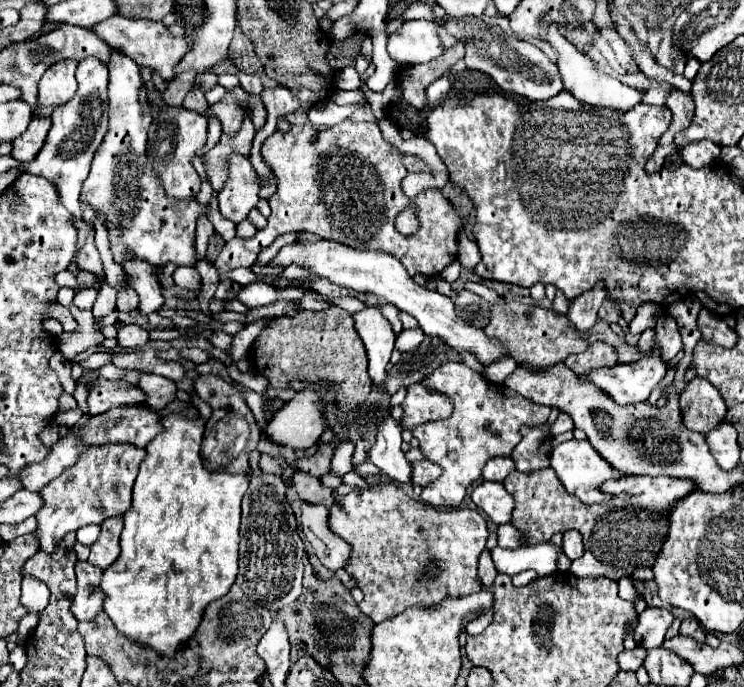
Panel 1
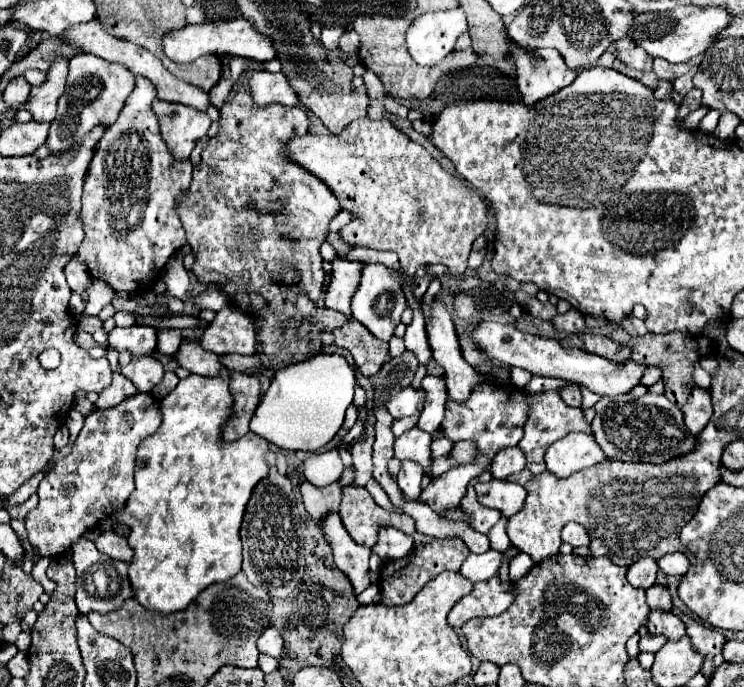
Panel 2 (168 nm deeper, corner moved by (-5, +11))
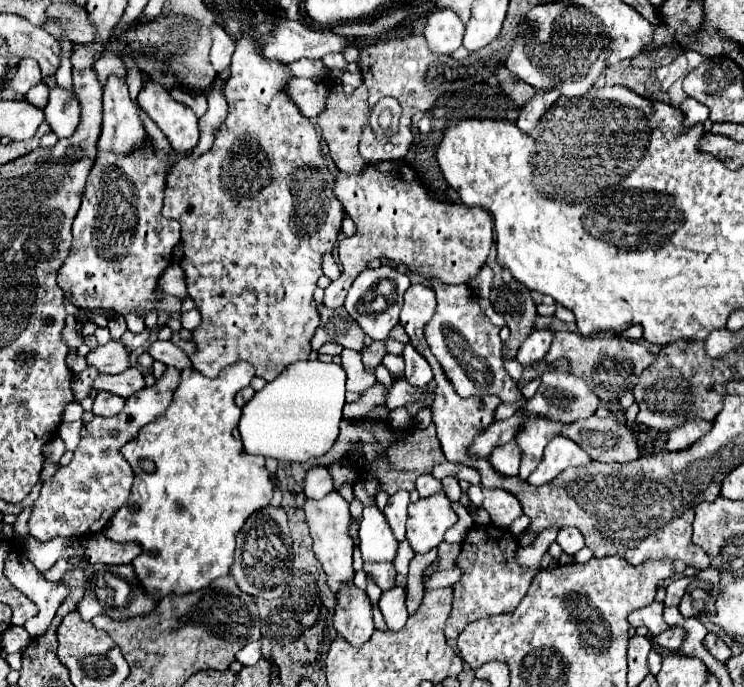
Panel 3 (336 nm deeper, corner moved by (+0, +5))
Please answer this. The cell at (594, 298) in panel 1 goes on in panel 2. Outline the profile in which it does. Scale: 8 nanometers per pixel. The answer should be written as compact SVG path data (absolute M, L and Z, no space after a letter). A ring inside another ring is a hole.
M570 308L566 314L558 314L552 322L558 332L578 334L578 332L584 332L584 328L586 328L586 314L582 314L576 308Z

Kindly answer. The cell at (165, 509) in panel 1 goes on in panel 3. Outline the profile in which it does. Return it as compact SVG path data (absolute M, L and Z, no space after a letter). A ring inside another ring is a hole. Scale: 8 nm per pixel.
M235 362L221 370L217 378L207 378L195 368L183 370L181 384L175 390L169 410L155 422L149 422L149 426L143 426L137 438L121 448L123 458L133 466L135 484L129 500L115 512L103 534L109 540L137 542L143 548L141 556L133 560L135 574L143 588L157 600L169 594L201 590L209 586L211 580L229 574L239 530L253 512L267 508L271 502L275 482L265 468L265 458L247 454L241 440L231 434L231 428L235 428L241 418L241 410L233 398L241 388L249 386L251 378L255 376L253 370L255 368L251 368L249 362ZM143 458L155 462L157 468L153 474L147 474L139 468Z

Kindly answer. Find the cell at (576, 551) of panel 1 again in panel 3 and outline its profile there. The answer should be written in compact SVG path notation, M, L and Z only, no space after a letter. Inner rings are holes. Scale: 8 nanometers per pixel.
M561 528L559 536L557 536L557 544L561 546L561 550L565 554L573 556L585 546L585 540L583 540L583 536L581 536L581 532L577 528Z

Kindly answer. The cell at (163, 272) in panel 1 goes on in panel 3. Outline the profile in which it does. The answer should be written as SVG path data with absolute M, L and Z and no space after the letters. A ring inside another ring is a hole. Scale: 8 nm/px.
M143 330L141 334L129 334L129 332L125 332L121 338L119 338L119 342L125 346L125 350L131 354L131 358L149 342L149 330Z

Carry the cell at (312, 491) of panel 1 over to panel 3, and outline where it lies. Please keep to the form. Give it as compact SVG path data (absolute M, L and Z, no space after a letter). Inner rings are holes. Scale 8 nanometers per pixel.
M329 492L325 498L321 500L307 500L305 502L305 514L307 514L307 524L311 530L311 538L313 538L313 552L315 558L321 562L325 574L327 574L327 584L331 588L331 592L335 596L339 596L339 588L343 584L349 584L355 576L353 570L353 540L351 536L347 536L347 526L351 522L351 514L349 514L349 504L341 498L339 492Z

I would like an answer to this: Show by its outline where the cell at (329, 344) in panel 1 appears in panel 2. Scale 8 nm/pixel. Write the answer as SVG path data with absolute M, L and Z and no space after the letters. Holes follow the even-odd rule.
M348 316L344 326L336 328L332 334L334 344L354 356L356 366L364 376L374 376L382 368L388 356L388 344L376 340L356 318Z

